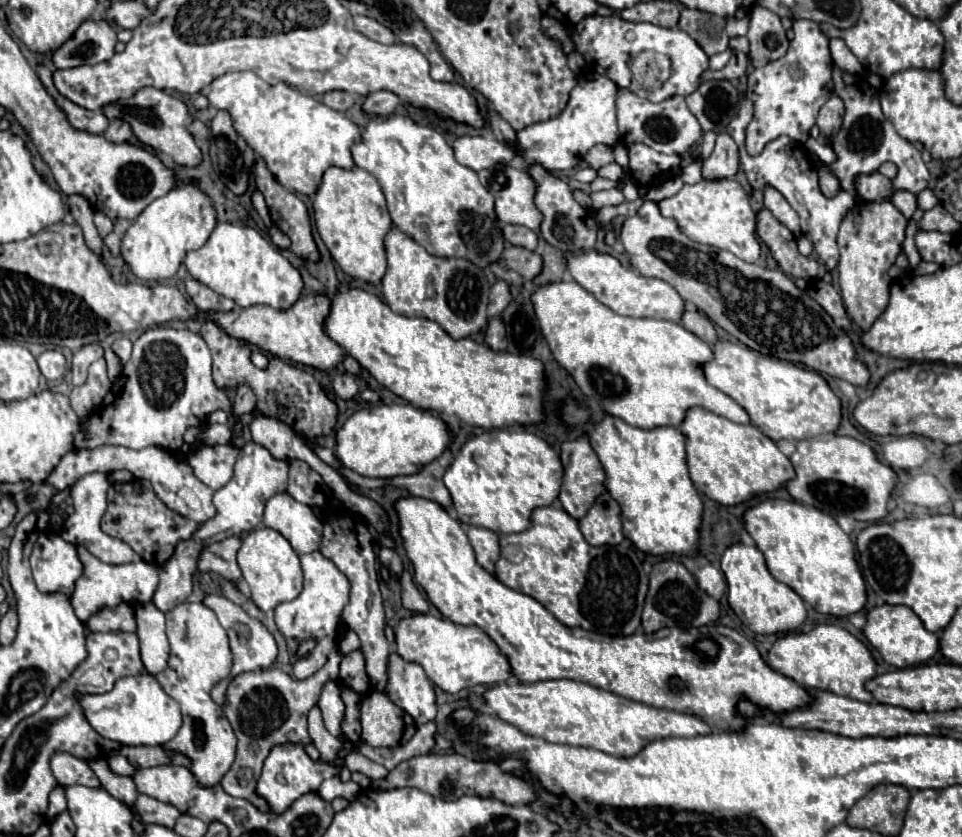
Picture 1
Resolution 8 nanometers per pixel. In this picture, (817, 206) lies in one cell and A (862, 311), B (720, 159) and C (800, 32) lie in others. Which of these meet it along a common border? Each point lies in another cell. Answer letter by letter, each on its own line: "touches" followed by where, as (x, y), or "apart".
A: touches (836, 235)
B: touches (737, 147)
C: touches (768, 141)

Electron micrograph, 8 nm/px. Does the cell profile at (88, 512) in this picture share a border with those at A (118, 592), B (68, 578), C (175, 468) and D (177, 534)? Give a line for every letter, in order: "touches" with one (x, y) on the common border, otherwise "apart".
A: touches (104, 561)
B: touches (65, 540)
C: touches (88, 473)
D: touches (112, 535)

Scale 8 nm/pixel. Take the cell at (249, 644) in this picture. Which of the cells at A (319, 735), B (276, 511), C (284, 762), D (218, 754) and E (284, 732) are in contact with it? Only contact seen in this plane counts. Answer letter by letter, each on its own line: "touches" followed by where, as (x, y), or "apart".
A: apart
B: apart
C: apart
D: touches (228, 646)
E: touches (242, 673)

